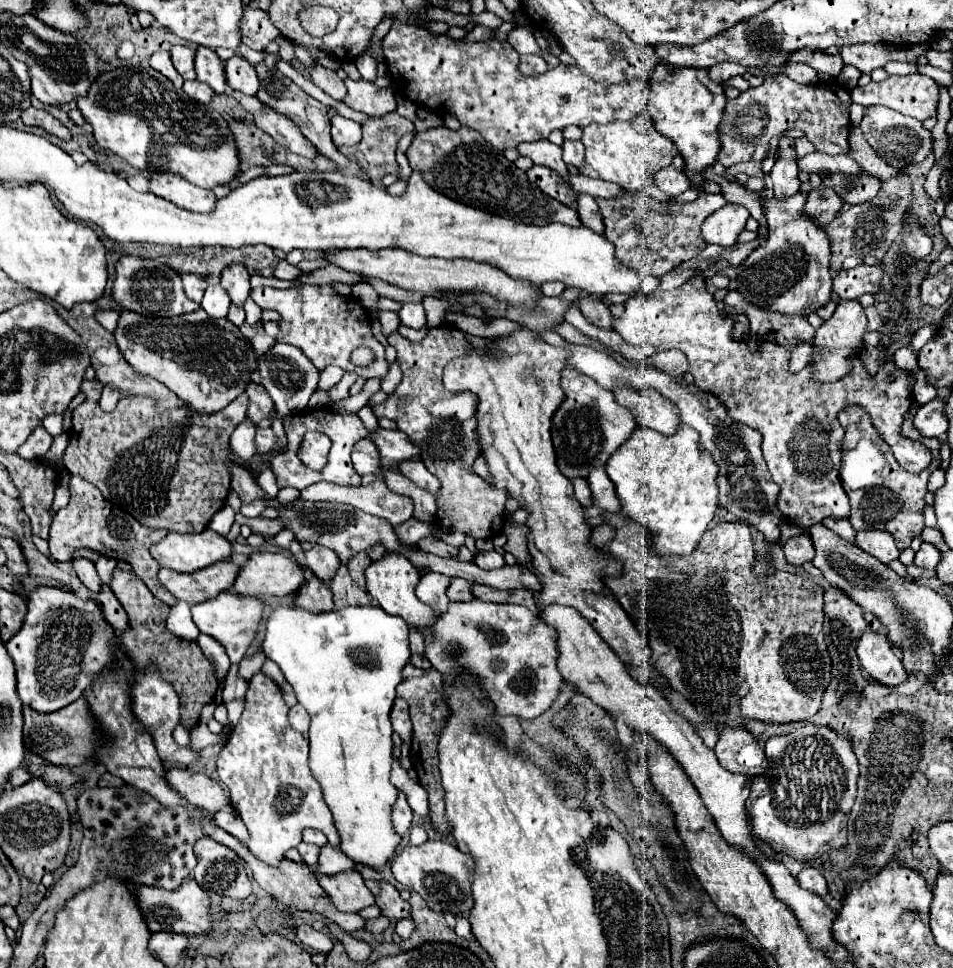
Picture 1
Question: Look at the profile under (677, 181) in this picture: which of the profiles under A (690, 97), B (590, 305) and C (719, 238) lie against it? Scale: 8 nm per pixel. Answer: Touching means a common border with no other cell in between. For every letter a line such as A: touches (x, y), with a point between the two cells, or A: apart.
A: touches (685, 178)
B: apart
C: apart

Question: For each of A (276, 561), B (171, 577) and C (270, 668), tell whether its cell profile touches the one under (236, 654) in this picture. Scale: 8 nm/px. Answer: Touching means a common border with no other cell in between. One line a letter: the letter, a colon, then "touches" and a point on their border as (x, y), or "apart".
A: touches (245, 594)
B: touches (212, 597)
C: apart

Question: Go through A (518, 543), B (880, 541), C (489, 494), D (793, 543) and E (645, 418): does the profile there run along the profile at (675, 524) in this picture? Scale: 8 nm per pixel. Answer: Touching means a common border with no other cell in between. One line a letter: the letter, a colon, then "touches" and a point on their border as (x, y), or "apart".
A: apart
B: apart
C: apart
D: apart
E: touches (661, 432)

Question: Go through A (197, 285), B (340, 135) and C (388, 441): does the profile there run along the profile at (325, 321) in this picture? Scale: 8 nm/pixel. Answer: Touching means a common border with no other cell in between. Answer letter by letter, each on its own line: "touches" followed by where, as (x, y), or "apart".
A: apart
B: apart
C: apart

